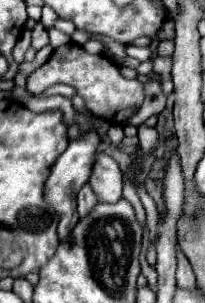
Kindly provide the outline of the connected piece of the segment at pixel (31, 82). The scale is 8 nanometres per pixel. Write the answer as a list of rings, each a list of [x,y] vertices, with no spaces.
[[[68,43],[68,45],[58,47],[50,55],[50,59],[28,77],[26,89],[32,95],[38,95],[56,83],[64,83],[64,85],[74,87],[76,93],[84,99],[86,109],[100,119],[108,119],[110,125],[126,123],[132,115],[138,113],[138,109],[144,101],[144,85],[140,81],[122,77],[118,71],[118,65],[112,59],[108,59],[106,55],[90,55],[84,51],[84,47],[80,47],[76,43]]]

